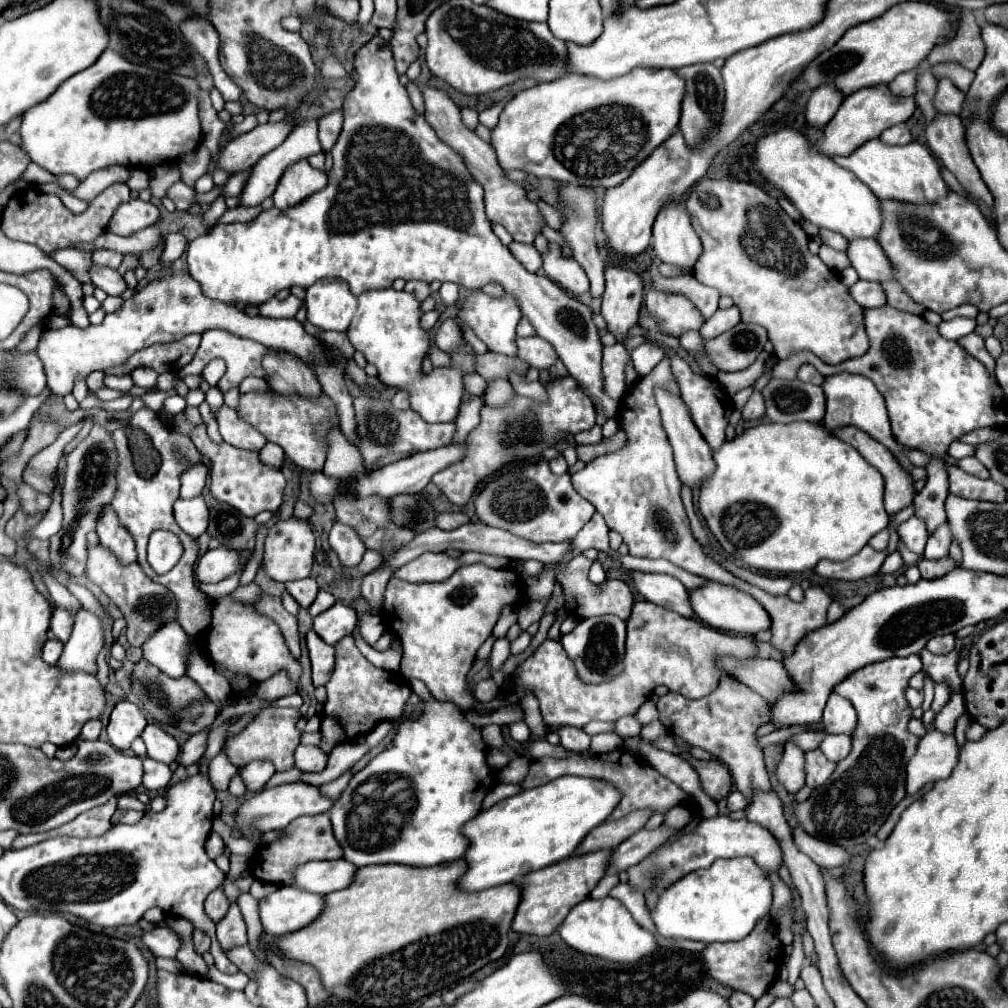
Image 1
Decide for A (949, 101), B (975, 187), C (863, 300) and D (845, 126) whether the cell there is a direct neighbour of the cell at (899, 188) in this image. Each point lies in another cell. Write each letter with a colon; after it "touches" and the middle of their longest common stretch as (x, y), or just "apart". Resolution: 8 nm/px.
A: apart
B: touches (933, 154)
C: apart
D: touches (856, 148)

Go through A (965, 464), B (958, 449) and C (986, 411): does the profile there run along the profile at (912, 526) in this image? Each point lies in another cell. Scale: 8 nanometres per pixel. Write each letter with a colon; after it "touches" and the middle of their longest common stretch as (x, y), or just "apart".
A: apart
B: apart
C: touches (923, 521)

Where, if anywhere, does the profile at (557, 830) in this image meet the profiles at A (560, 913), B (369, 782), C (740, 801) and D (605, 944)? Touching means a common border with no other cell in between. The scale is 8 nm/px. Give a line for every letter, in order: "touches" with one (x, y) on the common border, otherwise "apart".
A: touches (545, 866)
B: touches (465, 835)
C: apart
D: apart

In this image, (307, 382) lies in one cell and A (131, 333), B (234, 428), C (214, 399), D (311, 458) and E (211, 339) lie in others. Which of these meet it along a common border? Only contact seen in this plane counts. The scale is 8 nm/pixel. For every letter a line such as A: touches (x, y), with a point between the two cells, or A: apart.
A: touches (291, 354)
B: apart
C: apart
D: touches (294, 394)
E: touches (261, 365)

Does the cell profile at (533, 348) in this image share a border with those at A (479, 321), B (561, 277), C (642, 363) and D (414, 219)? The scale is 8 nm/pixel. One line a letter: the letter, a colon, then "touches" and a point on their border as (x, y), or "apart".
A: touches (515, 345)
B: apart
C: apart
D: touches (549, 344)

